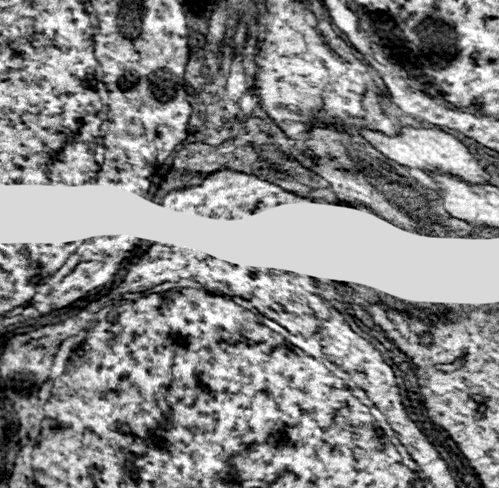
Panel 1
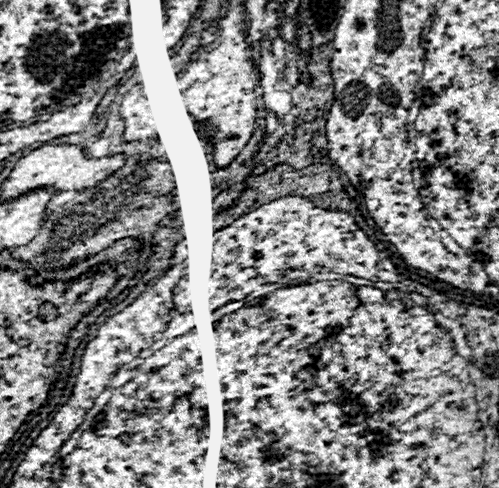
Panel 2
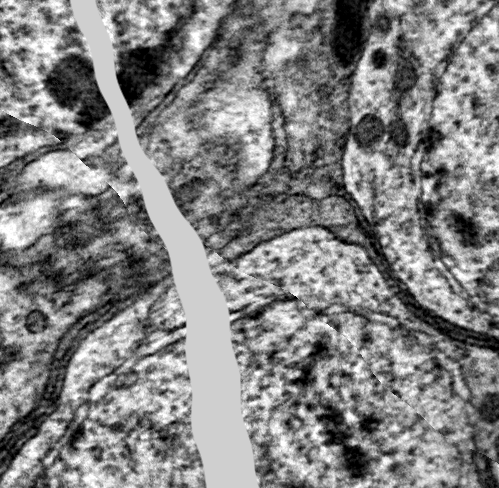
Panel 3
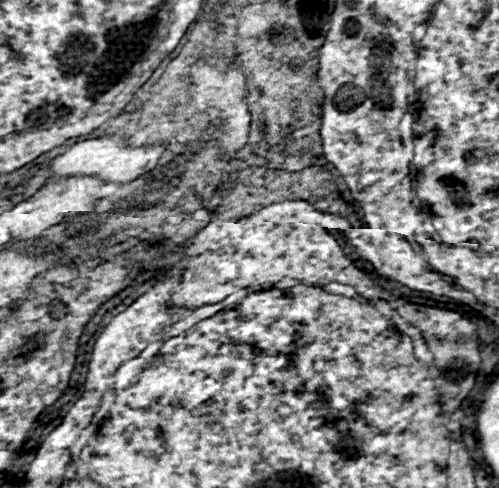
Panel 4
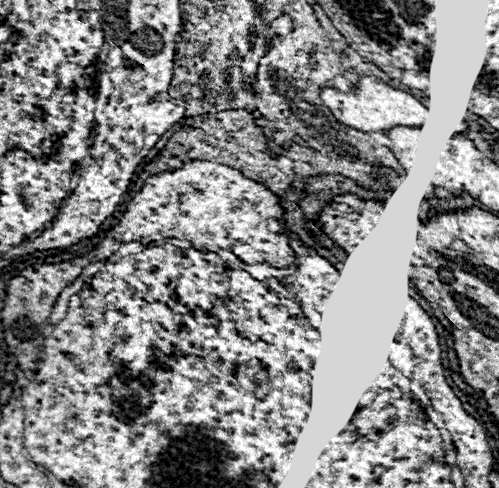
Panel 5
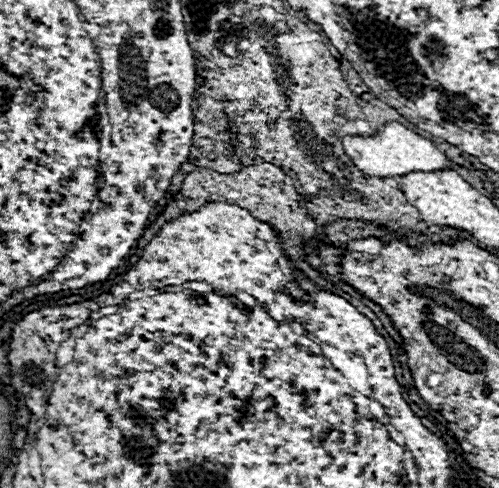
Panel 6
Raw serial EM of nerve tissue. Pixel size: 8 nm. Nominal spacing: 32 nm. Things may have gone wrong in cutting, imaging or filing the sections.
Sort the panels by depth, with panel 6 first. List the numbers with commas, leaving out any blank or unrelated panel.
6, 5, 4, 3, 2, 1

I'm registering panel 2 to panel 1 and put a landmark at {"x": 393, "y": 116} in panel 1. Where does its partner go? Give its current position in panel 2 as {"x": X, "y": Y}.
{"x": 89, "y": 137}

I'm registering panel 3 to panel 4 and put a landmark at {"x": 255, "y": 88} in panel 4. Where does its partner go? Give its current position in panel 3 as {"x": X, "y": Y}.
{"x": 280, "y": 114}

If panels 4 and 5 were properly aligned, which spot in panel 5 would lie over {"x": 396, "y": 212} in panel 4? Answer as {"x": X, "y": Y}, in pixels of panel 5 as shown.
{"x": 104, "y": 168}

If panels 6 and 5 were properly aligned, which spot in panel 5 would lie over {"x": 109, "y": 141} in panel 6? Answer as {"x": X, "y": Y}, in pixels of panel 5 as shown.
{"x": 106, "y": 99}

